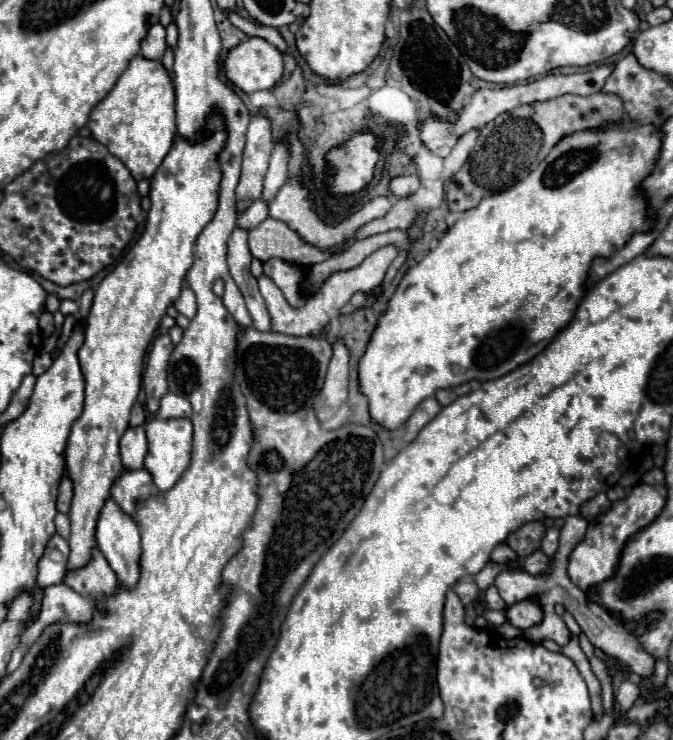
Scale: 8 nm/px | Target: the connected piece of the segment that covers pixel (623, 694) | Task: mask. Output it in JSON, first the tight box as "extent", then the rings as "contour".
{"extent":[615,679,640,712],"contour":[[[624,679],[620,689],[618,690],[618,695],[615,699],[619,703],[622,712],[629,710],[635,703],[635,701],[640,697],[640,689],[633,682]]]}

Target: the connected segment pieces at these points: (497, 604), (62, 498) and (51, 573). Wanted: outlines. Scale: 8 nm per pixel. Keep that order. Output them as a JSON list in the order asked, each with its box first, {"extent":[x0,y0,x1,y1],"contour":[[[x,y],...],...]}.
[{"extent":[485,585,505,609],"contour":[[[493,585],[485,591],[485,605],[489,609],[503,609],[505,607],[505,601],[499,597],[499,593],[497,593],[497,589]]]},{"extent":[57,477,73,513],"contour":[[[63,477],[63,479],[61,479],[61,485],[59,485],[57,511],[61,511],[61,513],[69,513],[71,499],[73,499],[73,483],[71,483],[69,477]]]},{"extent":[35,535,69,589],"contour":[[[53,535],[47,545],[45,551],[37,563],[37,579],[35,585],[39,589],[45,589],[49,585],[61,583],[63,575],[67,573],[67,559],[69,559],[69,543],[61,537],[61,535]]]}]

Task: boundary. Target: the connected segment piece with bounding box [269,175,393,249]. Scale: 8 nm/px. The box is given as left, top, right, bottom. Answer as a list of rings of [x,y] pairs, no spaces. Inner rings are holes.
[[[297,175],[297,177],[287,177],[287,181],[285,181],[285,185],[279,189],[277,197],[269,203],[269,215],[271,215],[273,219],[285,221],[285,223],[287,223],[291,229],[295,229],[307,243],[317,245],[317,247],[321,247],[321,249],[341,245],[341,243],[347,241],[363,223],[367,223],[367,221],[371,221],[371,219],[375,219],[375,217],[385,215],[385,213],[391,209],[391,205],[393,205],[387,197],[377,195],[377,197],[365,201],[357,211],[349,213],[349,215],[347,215],[345,219],[341,219],[339,223],[329,225],[329,223],[325,223],[325,217],[313,207],[313,201],[311,201],[309,195],[311,195],[311,191],[305,187],[301,175]]]

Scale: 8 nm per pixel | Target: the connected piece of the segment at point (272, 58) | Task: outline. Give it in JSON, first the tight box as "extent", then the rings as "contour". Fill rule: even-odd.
{"extent":[225,37,283,93],"contour":[[[249,37],[229,51],[225,59],[227,77],[245,93],[271,89],[283,75],[283,55],[261,37]]]}

